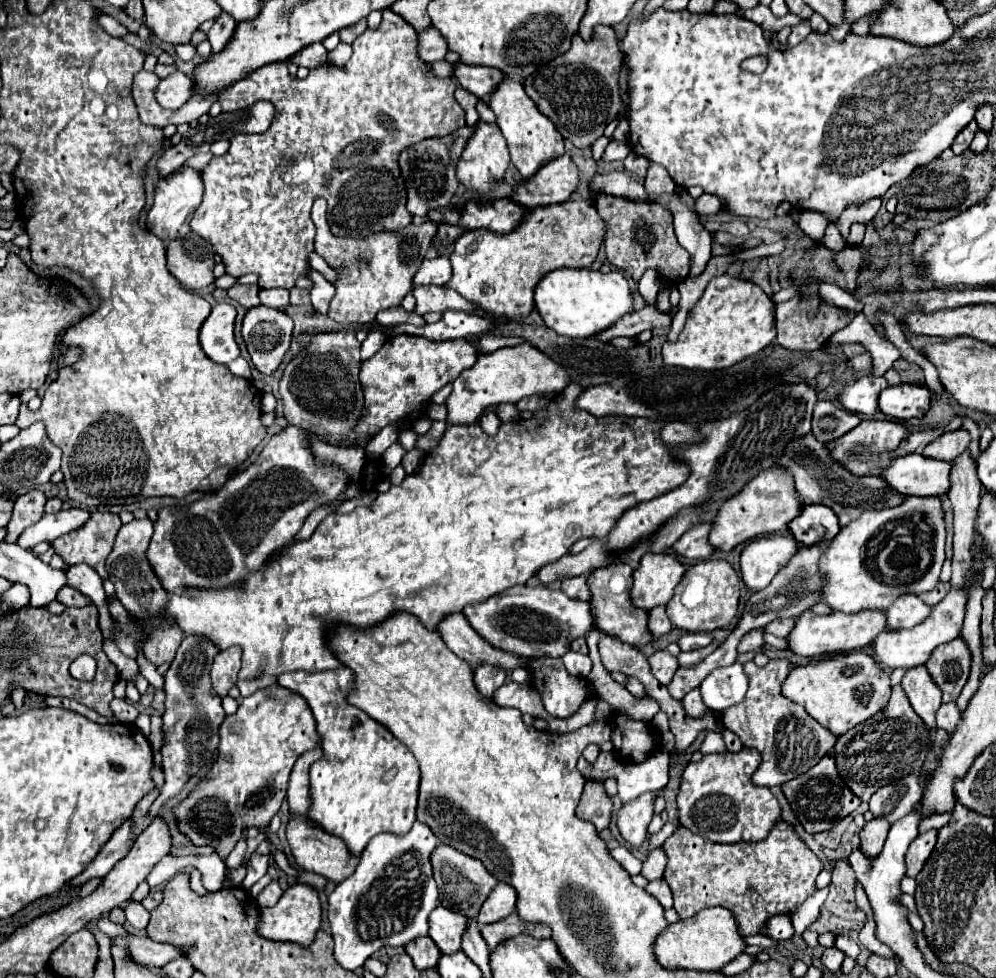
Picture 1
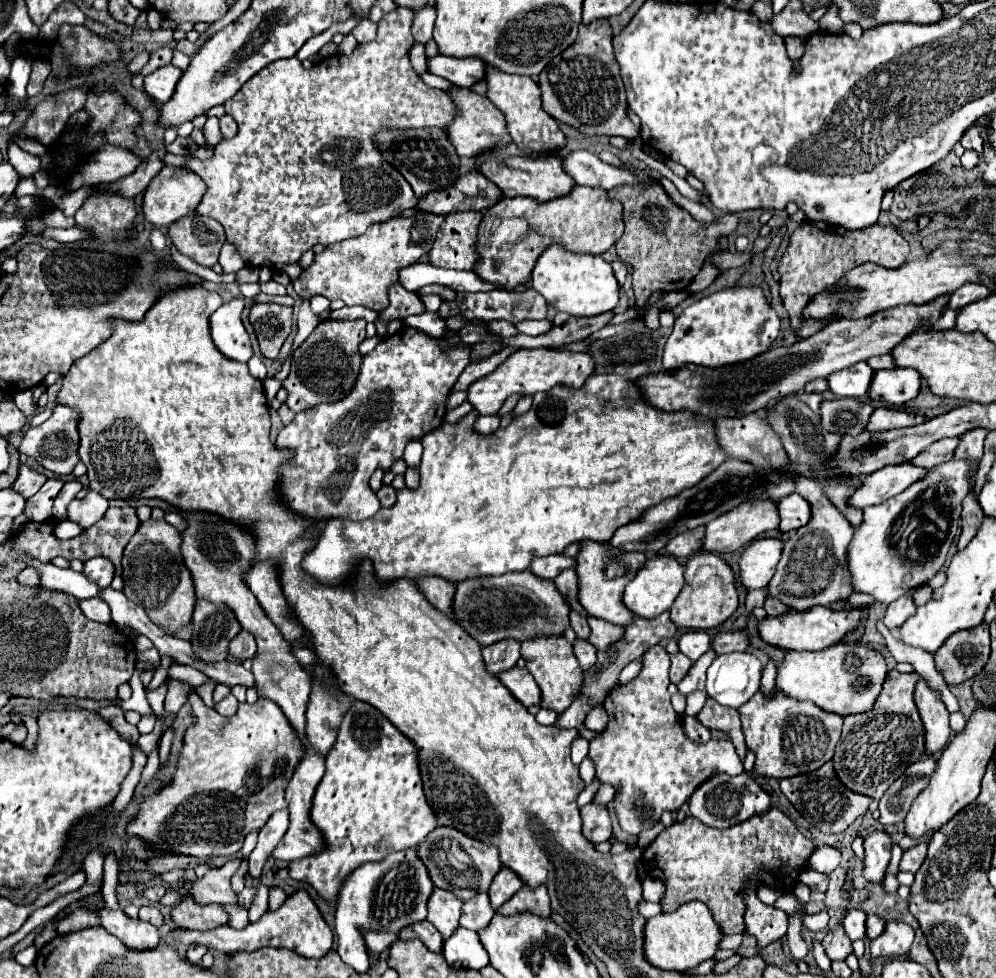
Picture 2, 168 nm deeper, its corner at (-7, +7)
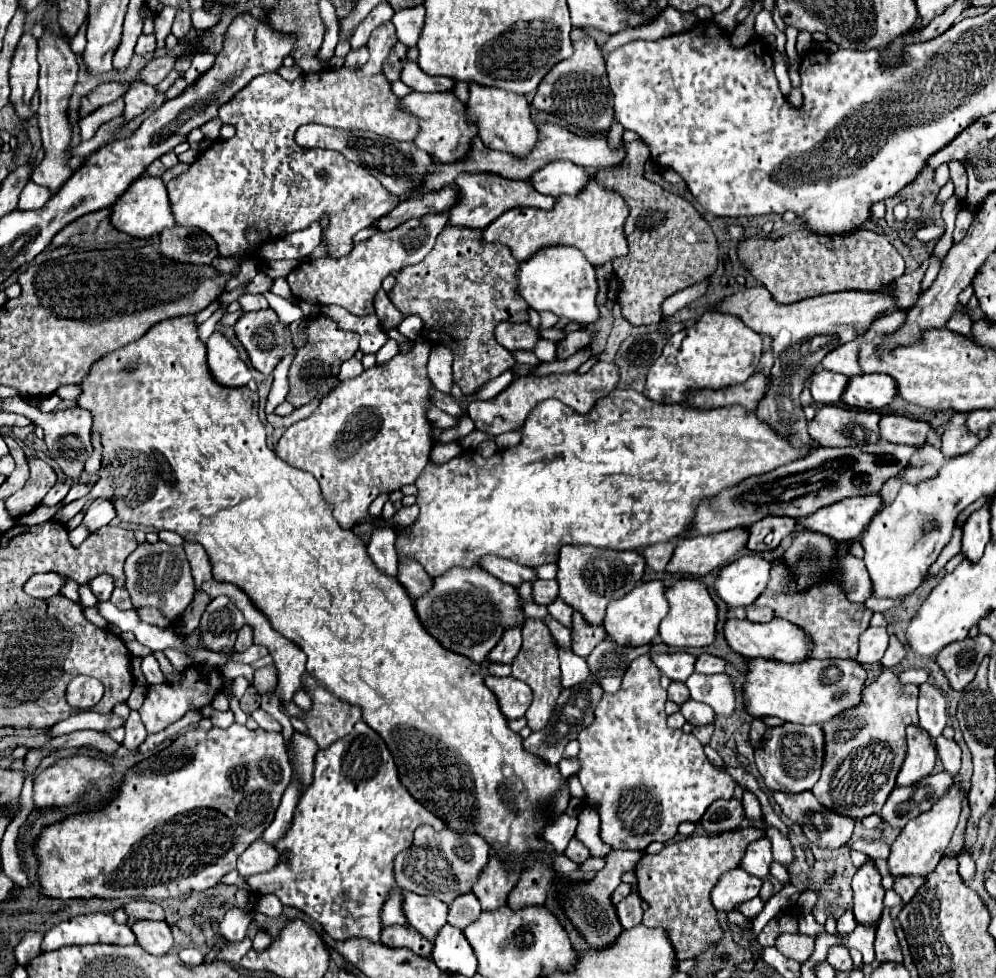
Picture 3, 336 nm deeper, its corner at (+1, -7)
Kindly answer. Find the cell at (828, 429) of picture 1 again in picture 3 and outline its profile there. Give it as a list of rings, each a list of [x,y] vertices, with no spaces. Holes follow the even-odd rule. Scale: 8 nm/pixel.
[[[827,404],[809,422],[809,434],[821,446],[863,446],[881,440],[881,412]]]

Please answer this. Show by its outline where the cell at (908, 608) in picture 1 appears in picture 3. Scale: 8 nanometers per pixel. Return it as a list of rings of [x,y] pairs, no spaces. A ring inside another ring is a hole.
[[[883,626],[867,628],[859,638],[859,652],[853,658],[859,664],[877,664],[889,646],[889,634]]]

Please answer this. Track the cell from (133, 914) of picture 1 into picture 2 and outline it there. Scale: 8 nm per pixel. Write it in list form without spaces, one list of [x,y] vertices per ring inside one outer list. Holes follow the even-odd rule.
[[[145,904],[139,908],[139,918],[145,920],[145,922],[151,922],[153,926],[161,926],[163,924],[163,914],[159,912],[157,906],[151,906],[151,904]]]

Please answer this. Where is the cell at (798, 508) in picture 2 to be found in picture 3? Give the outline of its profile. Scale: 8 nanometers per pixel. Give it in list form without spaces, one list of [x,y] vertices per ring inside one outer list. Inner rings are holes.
[[[787,516],[763,518],[761,522],[747,526],[747,530],[749,530],[747,550],[765,552],[765,550],[777,548],[779,542],[795,530],[795,520],[787,518]]]

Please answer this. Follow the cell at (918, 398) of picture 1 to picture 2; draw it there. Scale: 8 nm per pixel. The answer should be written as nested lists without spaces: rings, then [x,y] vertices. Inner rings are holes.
[[[909,368],[877,370],[871,382],[869,398],[885,406],[903,406],[921,392],[921,376]]]

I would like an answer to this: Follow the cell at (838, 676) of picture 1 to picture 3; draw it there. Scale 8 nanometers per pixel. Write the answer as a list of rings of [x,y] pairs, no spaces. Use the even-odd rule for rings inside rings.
[[[753,658],[747,662],[747,680],[743,684],[745,708],[753,718],[777,716],[785,722],[823,724],[861,702],[865,678],[867,672],[855,660],[805,660],[783,664]]]

